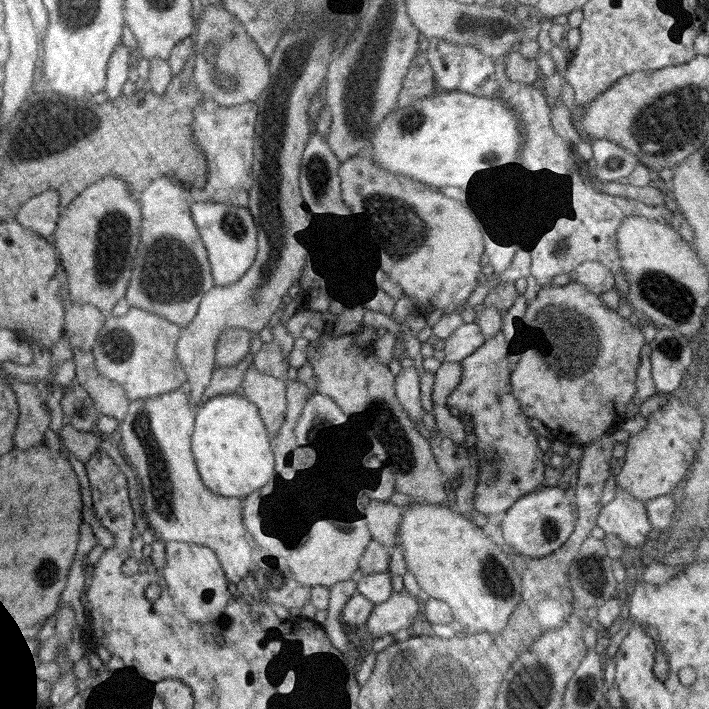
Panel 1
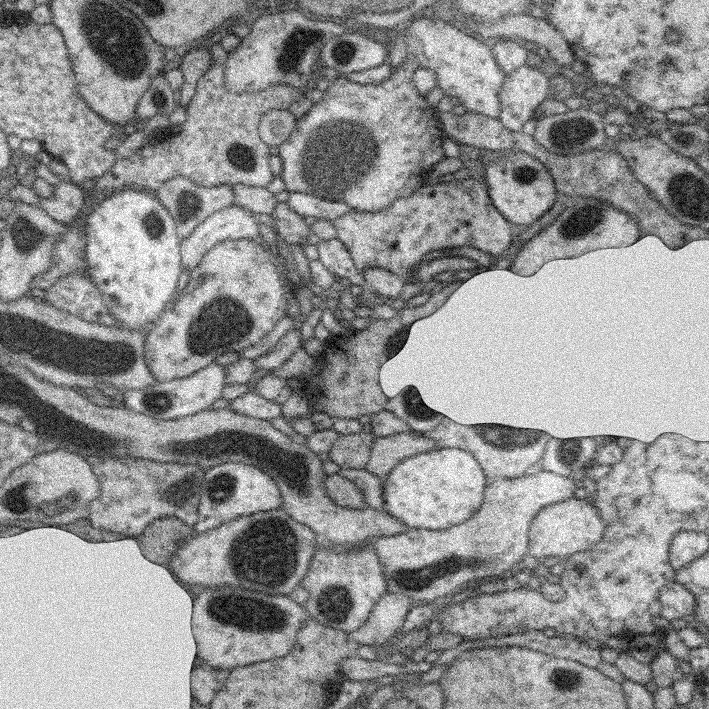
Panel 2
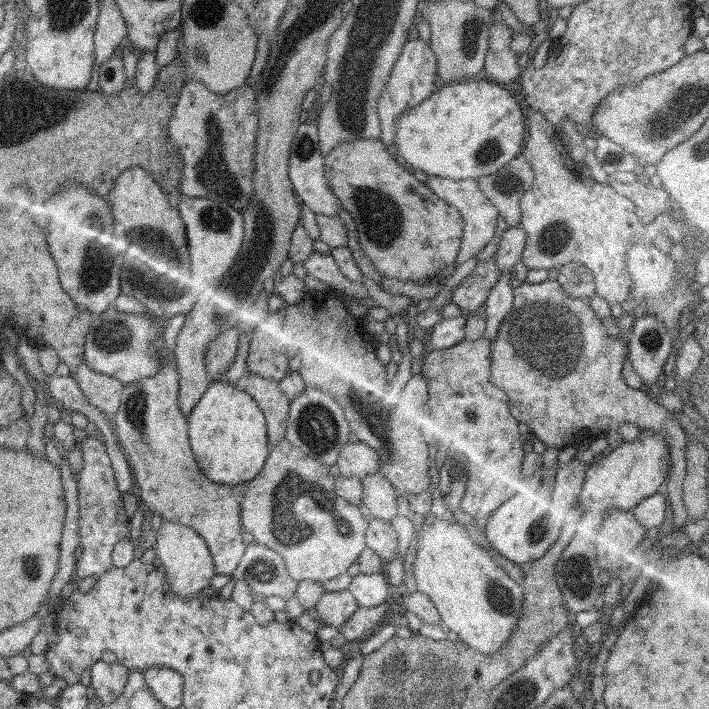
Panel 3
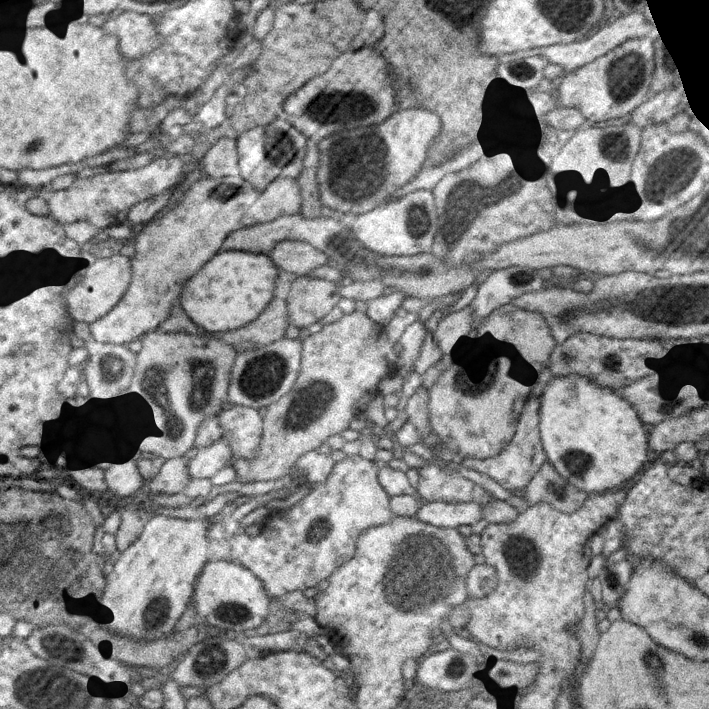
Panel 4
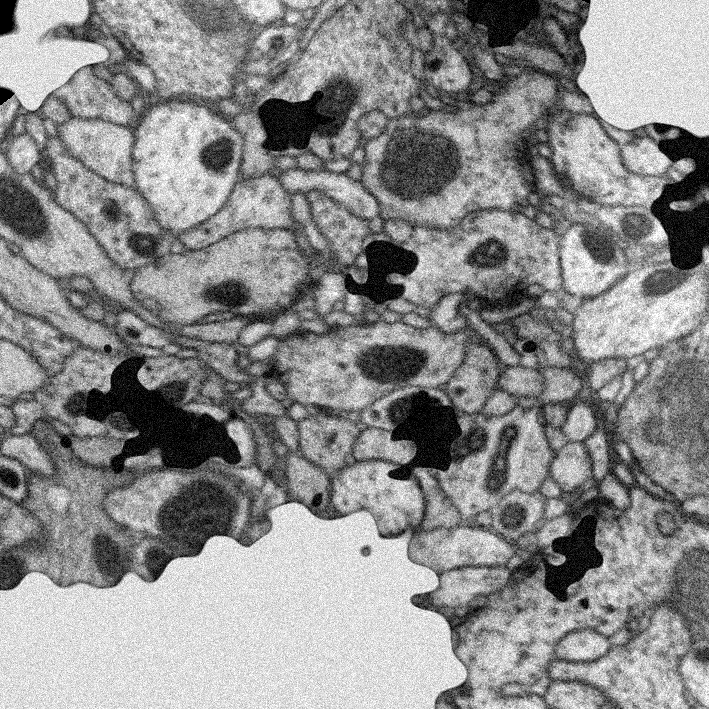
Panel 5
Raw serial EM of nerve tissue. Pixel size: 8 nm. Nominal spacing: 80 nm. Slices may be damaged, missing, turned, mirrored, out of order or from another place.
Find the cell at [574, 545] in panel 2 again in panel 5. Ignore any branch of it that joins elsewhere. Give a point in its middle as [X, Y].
[458, 586]

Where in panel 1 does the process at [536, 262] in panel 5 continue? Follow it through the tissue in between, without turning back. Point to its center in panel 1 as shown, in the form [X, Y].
[502, 432]

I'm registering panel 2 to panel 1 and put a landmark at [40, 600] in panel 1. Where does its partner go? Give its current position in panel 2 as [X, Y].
[588, 685]

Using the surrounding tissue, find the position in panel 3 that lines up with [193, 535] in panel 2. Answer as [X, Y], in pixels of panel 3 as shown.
[170, 188]

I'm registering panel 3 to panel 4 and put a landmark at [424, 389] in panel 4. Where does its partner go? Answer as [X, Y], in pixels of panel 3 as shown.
[376, 274]

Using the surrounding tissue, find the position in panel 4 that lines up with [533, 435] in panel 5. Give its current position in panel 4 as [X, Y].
[150, 443]

